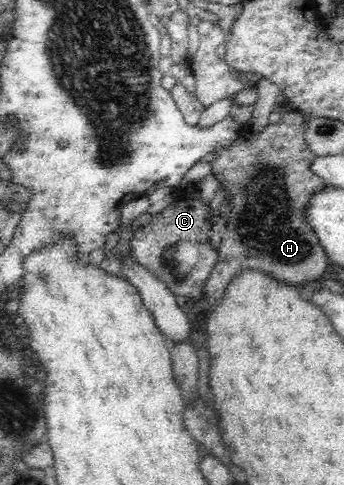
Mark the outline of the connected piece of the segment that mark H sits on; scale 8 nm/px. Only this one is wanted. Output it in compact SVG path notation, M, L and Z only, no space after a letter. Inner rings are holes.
M293 109L282 112L279 121L267 123L257 132L243 125L237 139L227 147L217 147L212 150L214 159L211 164L211 174L225 192L224 201L229 202L229 214L226 218L225 232L222 235L221 247L218 250L218 260L205 281L204 293L201 299L215 302L225 295L227 287L235 275L243 270L259 270L280 279L284 283L296 285L315 284L321 275L327 271L328 257L311 226L306 221L307 201L311 193L326 187L325 180L310 170L315 154L310 150L304 139L307 117Z

